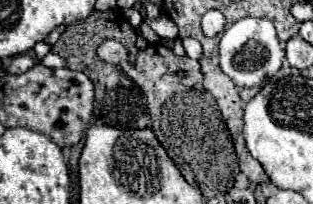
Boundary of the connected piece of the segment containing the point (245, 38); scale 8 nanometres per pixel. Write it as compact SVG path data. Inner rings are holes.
M246 17L230 25L220 41L220 69L236 83L236 87L258 87L270 79L284 61L284 47L276 37L276 29L266 19Z

